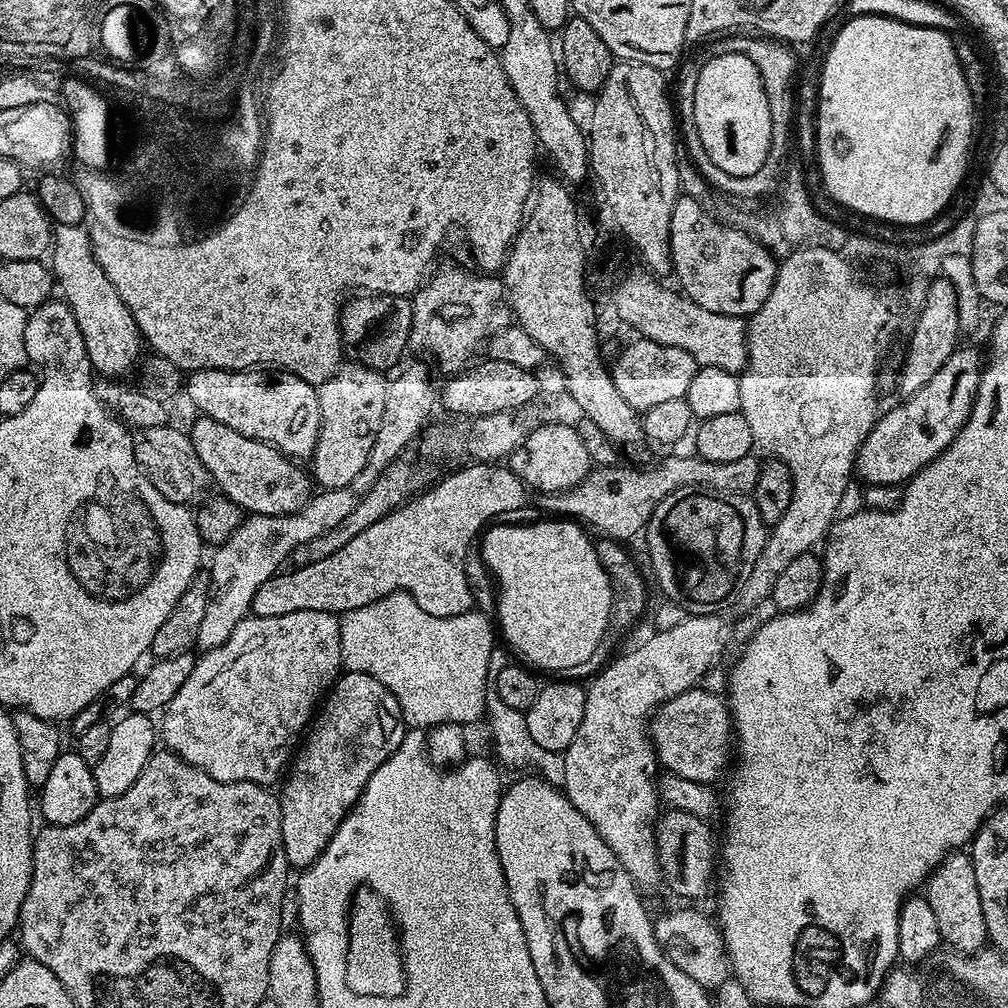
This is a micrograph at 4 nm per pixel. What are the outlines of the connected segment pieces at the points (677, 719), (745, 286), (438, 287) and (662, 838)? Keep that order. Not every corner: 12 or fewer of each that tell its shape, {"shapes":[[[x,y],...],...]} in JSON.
{"shapes":[[[704,686],[651,713],[667,771],[710,785],[734,756],[729,705]],[[681,194],[672,272],[714,314],[751,318],[777,257]],[[444,268],[412,293],[408,348],[452,377],[509,327],[499,275]],[[657,819],[662,880],[685,901],[713,891],[718,840],[709,821]]]}

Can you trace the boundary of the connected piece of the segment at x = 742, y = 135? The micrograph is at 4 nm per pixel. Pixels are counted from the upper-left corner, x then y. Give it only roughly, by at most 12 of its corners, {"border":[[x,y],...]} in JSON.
{"border":[[745,53],[695,73],[694,126],[717,172],[753,176],[774,111]]}

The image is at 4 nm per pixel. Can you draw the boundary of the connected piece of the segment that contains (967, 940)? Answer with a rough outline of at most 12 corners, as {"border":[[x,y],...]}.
{"border":[[957,850],[926,881],[940,939],[989,943],[972,857]]}

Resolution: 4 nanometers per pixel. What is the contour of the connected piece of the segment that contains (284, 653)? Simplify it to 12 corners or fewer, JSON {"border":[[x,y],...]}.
{"border":[[249,615],[163,709],[163,747],[272,786],[341,675],[340,620]]}

